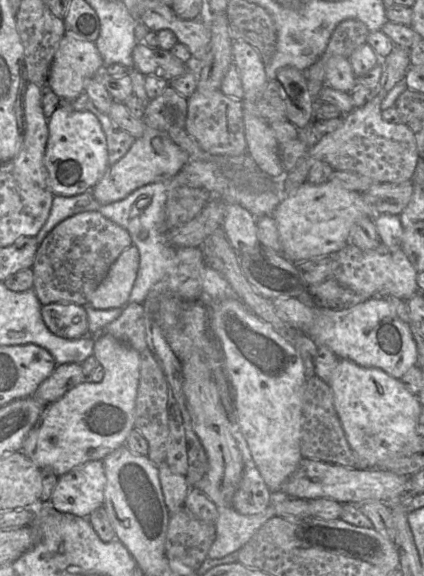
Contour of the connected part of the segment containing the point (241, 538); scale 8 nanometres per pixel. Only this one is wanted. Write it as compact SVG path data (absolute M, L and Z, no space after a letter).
M271 505L257 515L242 515L233 507L218 508L218 518L214 523L216 538L207 558L221 559L238 552L273 515Z

